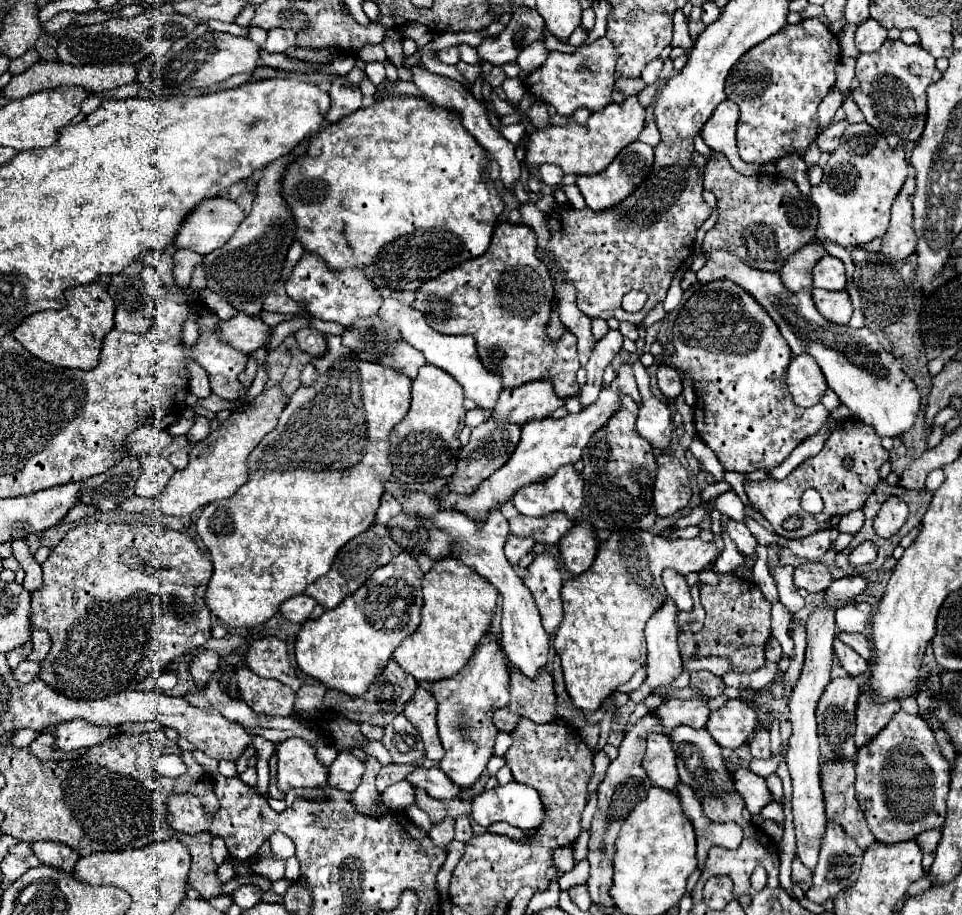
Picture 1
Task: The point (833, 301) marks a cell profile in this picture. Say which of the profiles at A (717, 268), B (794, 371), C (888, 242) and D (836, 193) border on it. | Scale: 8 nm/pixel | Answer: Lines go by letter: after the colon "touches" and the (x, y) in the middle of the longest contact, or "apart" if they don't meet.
A: touches (822, 314)
B: apart
C: apart
D: apart

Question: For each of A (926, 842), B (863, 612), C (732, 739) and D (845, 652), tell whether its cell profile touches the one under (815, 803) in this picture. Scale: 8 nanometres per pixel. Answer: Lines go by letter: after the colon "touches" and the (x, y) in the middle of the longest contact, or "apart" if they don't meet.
A: apart
B: touches (835, 620)
C: apart
D: touches (833, 648)

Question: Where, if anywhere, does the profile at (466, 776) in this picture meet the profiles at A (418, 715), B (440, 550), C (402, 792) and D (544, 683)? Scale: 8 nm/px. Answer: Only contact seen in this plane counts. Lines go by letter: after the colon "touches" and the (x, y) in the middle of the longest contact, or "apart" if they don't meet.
A: touches (436, 722)
B: touches (504, 652)
C: apart
D: touches (507, 703)

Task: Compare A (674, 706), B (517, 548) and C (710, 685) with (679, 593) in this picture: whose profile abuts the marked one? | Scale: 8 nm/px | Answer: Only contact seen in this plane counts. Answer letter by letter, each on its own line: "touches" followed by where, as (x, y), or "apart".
A: apart
B: apart
C: apart

